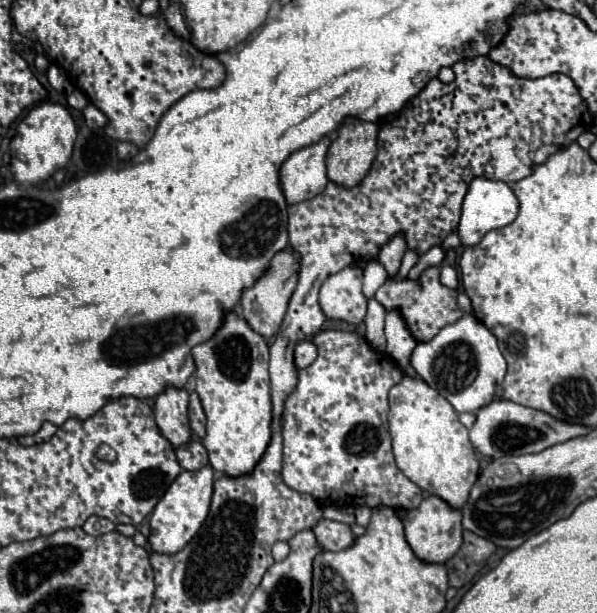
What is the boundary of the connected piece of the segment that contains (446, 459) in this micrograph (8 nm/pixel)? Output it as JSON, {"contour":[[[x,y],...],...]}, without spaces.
{"contour":[[[403,373],[403,379],[389,391],[389,433],[397,467],[427,493],[461,509],[477,481],[479,461],[469,441],[469,431],[459,421],[453,405],[421,377]]]}

